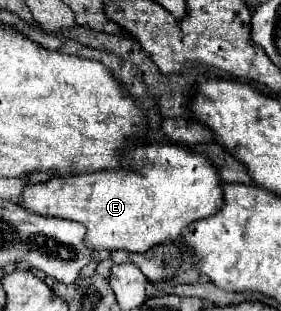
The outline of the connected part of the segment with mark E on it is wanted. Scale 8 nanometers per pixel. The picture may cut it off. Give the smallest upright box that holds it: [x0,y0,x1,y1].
[22,144,222,252]

